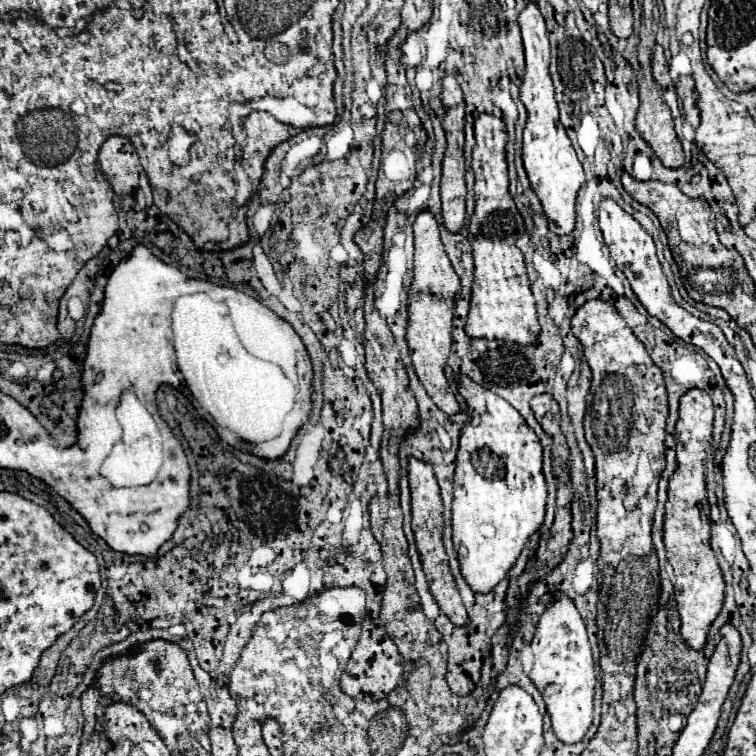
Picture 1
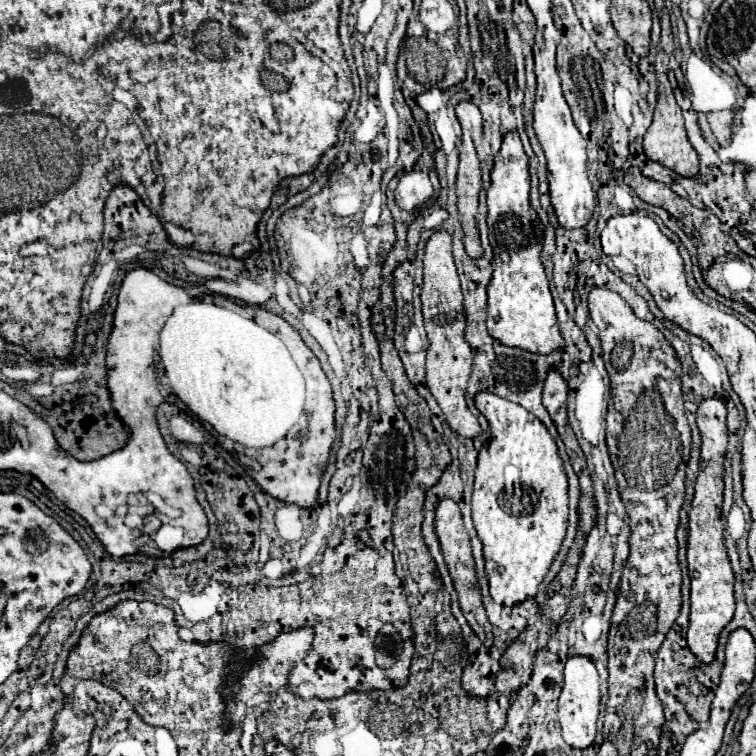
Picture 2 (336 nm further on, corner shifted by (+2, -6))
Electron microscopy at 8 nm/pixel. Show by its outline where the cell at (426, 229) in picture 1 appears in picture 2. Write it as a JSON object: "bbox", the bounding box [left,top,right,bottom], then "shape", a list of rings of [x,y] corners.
{"bbox":[423,230,481,438],"shape":[[[437,230],[425,248],[423,256],[423,318],[429,336],[427,350],[427,386],[435,400],[439,402],[447,424],[465,438],[475,438],[481,434],[479,420],[471,414],[465,402],[465,388],[473,368],[473,350],[465,340],[465,314],[463,314],[463,292],[459,284],[459,274],[451,254],[451,236],[445,230]]]}

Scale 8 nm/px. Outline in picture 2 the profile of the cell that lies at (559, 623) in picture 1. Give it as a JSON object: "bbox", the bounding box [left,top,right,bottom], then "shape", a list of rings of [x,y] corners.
{"bbox":[559,656,599,748],"shape":[[[573,656],[565,664],[565,682],[559,696],[559,722],[563,728],[563,740],[573,748],[585,748],[595,740],[597,716],[599,716],[599,674],[595,664],[585,656]]]}

